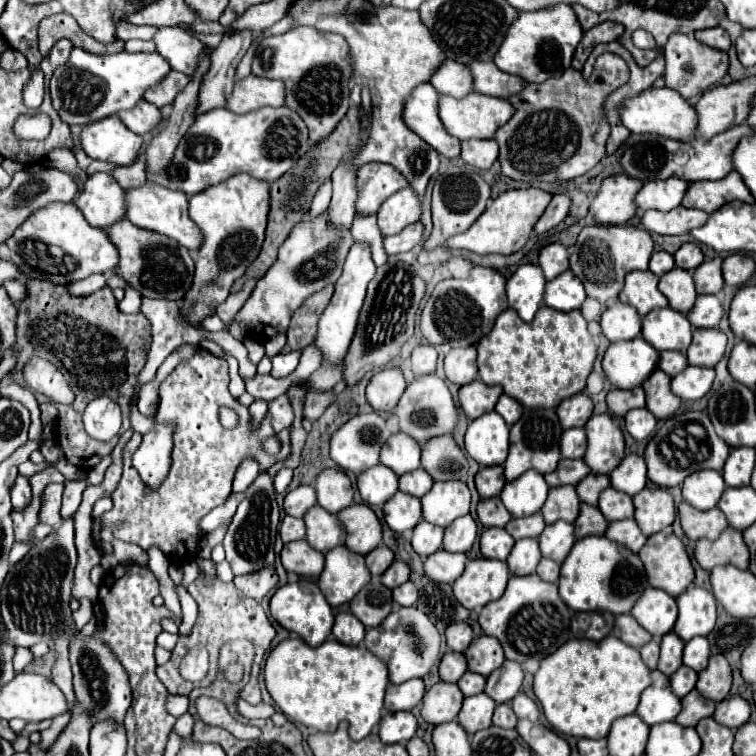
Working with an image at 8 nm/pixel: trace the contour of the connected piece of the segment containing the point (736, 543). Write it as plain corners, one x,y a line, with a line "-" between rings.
725,528
717,540
699,540
693,552
703,570
711,570
719,564
733,564
741,570
749,568
749,550
743,542
743,534
735,528

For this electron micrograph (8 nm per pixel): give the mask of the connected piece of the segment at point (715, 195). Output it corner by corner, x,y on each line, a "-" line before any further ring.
729,172
729,176
721,180
703,180
693,182
683,198
685,208
699,208
703,212
715,212
723,204
729,204
733,200
741,200
747,204
755,204
749,188
745,188
745,182
741,180
739,172

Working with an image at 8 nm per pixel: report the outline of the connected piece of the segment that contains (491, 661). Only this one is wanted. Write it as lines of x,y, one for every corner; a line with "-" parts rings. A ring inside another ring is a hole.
481,636
475,638
473,644
465,650
465,658
471,672
477,672
481,676
489,676
493,670
497,670
505,656
501,652
501,644
493,640
493,636

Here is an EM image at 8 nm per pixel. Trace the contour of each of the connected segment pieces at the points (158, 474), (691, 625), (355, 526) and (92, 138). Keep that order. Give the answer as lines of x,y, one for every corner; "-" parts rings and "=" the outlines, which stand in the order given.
155,422
153,432
143,436
141,446
133,454
133,466
137,468
141,480
151,490
157,490
169,468
171,468
171,448
173,448
173,426
=
691,584
681,596
677,596
679,616
673,626
673,632
681,636
683,642
693,636
707,636
715,628
717,606
709,590
=
351,504
349,508
343,508
337,516
347,530
345,546
351,552
365,556
381,544
381,522
367,504
=
109,116
83,130
81,146
95,160
131,166
143,146
143,138
131,132
117,116

